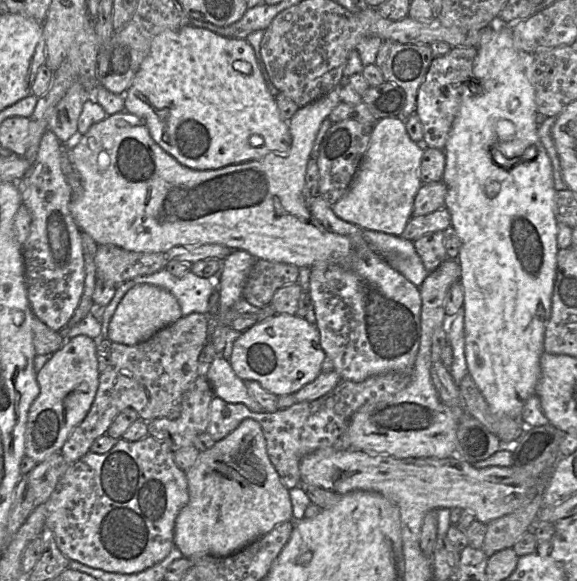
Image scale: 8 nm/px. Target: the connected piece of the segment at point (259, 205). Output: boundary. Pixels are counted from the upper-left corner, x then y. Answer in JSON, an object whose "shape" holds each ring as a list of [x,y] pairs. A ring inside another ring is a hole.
{"shape":[[[342,84],[335,86],[329,93],[321,98],[299,108],[288,121],[289,131],[292,137],[290,150],[287,153],[269,153],[263,158],[247,161],[239,164],[227,165],[223,168],[212,170],[194,170],[180,164],[174,157],[164,151],[150,136],[145,121],[127,111],[122,111],[107,116],[102,121],[93,124],[86,134],[79,135],[79,142],[73,146],[70,152],[70,160],[74,169],[79,174],[83,188],[81,196],[74,196],[70,202],[69,209],[73,219],[82,232],[89,234],[98,245],[111,244],[132,252],[157,253],[163,252],[175,246],[191,244],[220,244],[231,250],[245,250],[255,259],[265,259],[272,262],[283,262],[300,267],[312,267],[315,264],[330,263],[334,265],[345,265],[350,261],[352,246],[350,240],[340,234],[325,229],[311,214],[303,197],[305,174],[307,164],[312,156],[312,147],[322,122],[329,117],[332,110],[340,103],[340,91]],[[107,135],[113,138],[113,147],[105,149],[103,138]],[[90,138],[95,139],[95,148],[88,145]]]}

